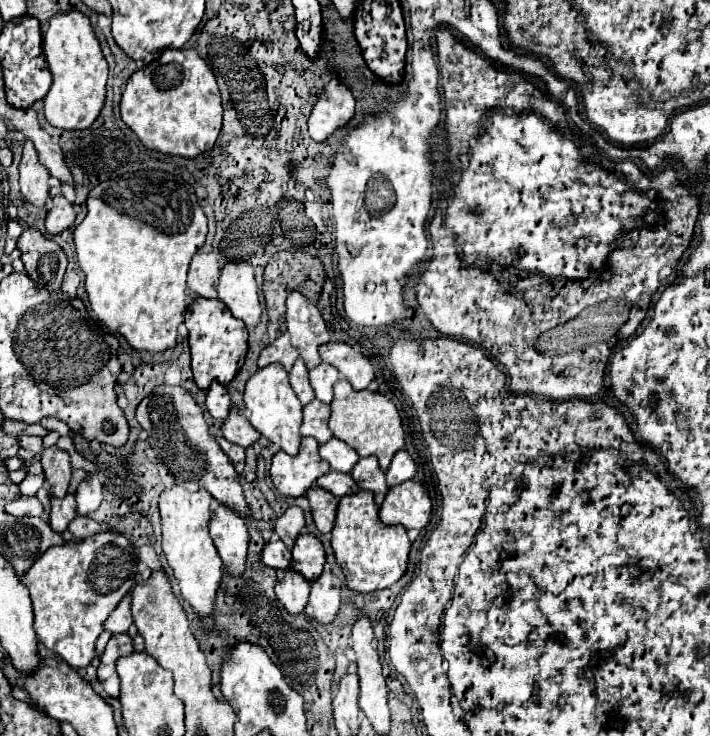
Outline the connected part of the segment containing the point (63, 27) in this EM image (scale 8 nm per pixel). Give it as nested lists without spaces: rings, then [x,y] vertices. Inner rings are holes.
[[[58,12],[48,20],[42,40],[44,58],[52,72],[52,86],[44,98],[44,114],[50,124],[62,130],[88,128],[104,106],[108,62],[102,56],[90,20],[78,12]]]

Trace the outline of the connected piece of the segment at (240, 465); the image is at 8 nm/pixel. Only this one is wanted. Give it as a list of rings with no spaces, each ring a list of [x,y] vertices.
[[[218,436],[216,438],[216,442],[220,444],[220,448],[228,454],[228,458],[232,460],[232,464],[234,464],[234,468],[236,468],[236,472],[242,472],[244,470],[244,448],[242,446],[238,446],[238,444],[232,444],[232,442],[228,442],[226,438],[222,438],[222,436]]]

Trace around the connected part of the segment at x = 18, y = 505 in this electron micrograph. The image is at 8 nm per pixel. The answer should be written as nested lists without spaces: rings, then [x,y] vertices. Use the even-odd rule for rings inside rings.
[[[20,496],[18,500],[6,506],[6,512],[22,518],[22,516],[44,516],[44,508],[36,496]]]

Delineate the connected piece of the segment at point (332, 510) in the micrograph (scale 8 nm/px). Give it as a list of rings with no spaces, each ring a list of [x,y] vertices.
[[[310,488],[306,492],[308,500],[310,500],[310,508],[312,508],[312,516],[314,516],[314,524],[322,534],[328,534],[332,530],[334,518],[336,518],[336,504],[338,498],[332,496],[330,492],[322,490],[322,488]]]

